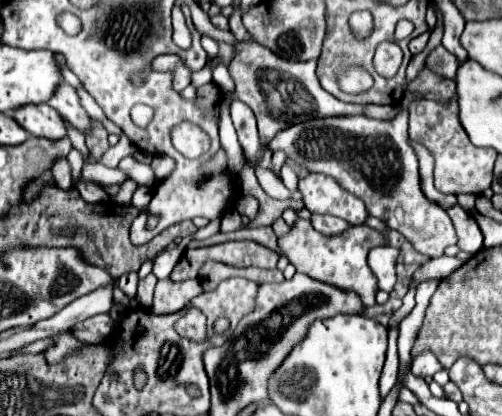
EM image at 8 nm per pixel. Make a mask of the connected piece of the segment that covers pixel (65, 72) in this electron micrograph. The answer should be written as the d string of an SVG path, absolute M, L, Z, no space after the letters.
M54 54L54 60L58 62L58 66L60 66L60 70L62 70L62 80L66 80L70 86L74 86L74 88L78 88L80 86L80 82L78 82L78 78L68 70L68 66L66 66L66 62L64 62L64 56L60 56L60 54Z

